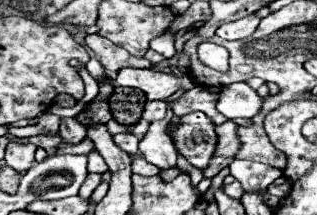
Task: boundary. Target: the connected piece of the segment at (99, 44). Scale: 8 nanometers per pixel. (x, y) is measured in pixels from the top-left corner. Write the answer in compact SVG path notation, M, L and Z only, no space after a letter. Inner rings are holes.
M87 35L85 37L87 47L91 49L91 53L97 57L97 61L103 65L103 69L107 73L117 73L125 67L149 67L149 69L159 69L155 67L151 61L147 61L145 57L133 57L127 55L127 51L123 51L121 47L115 47L109 39L101 37L101 35Z

